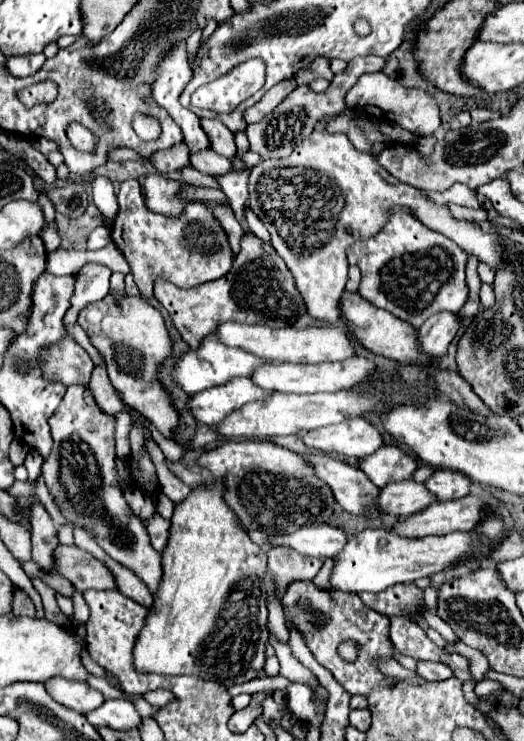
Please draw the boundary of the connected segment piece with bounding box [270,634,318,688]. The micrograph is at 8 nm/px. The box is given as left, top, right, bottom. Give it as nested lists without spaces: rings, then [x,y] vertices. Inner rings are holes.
[[[270,634],[270,644],[276,652],[276,658],[280,660],[280,674],[286,676],[290,682],[300,682],[300,684],[312,684],[312,688],[318,686],[316,676],[312,676],[312,672],[308,668],[304,668],[290,652],[290,646],[280,642],[274,634]]]

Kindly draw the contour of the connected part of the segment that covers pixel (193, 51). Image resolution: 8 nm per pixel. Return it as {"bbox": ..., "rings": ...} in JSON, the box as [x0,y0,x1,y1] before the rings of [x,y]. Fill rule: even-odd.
{"bbox":[187,29,202,63],"rings":[[[197,29],[188,39],[187,39],[187,50],[188,50],[188,59],[190,62],[198,63],[197,59],[199,41],[201,40],[202,30]]]}

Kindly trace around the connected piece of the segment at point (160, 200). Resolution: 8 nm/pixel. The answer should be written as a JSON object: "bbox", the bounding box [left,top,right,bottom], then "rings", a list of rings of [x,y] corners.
{"bbox":[140,174,186,216],"rings":[[[148,174],[146,178],[140,178],[140,186],[144,202],[152,212],[170,216],[178,216],[182,212],[186,200],[178,198],[178,192],[182,190],[180,182],[168,180],[160,174]]]}

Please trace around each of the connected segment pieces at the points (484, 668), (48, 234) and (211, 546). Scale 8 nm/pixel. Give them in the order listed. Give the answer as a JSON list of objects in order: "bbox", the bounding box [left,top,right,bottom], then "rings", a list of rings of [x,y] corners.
[{"bbox":[445,642,490,682],"rings":[[[458,642],[454,646],[448,646],[445,648],[447,652],[460,652],[462,656],[466,656],[470,660],[470,670],[474,674],[474,678],[480,682],[486,678],[486,672],[490,670],[488,668],[488,660],[484,660],[482,652],[480,650],[474,650],[474,648],[468,648],[464,642]]]},{"bbox":[42,222,60,252],"rings":[[[52,222],[52,224],[48,226],[48,230],[42,234],[42,240],[44,240],[48,252],[52,252],[52,250],[58,248],[58,244],[60,244],[60,236],[56,234],[56,224],[54,224],[54,222]]]},{"bbox":[134,482,268,686],"rings":[[[214,482],[202,488],[194,488],[192,494],[182,502],[176,504],[174,516],[172,516],[172,528],[170,528],[170,540],[168,546],[162,554],[162,582],[160,588],[154,596],[154,606],[152,612],[146,620],[146,626],[142,628],[138,640],[136,640],[136,650],[134,650],[134,664],[140,672],[154,672],[154,674],[170,674],[170,676],[178,676],[178,674],[194,674],[194,676],[204,676],[206,680],[216,680],[220,684],[232,686],[232,684],[242,684],[248,682],[252,678],[258,676],[258,670],[264,668],[264,660],[266,660],[266,644],[268,644],[268,610],[266,610],[266,598],[268,598],[268,586],[266,586],[266,552],[254,544],[248,534],[242,530],[242,526],[238,524],[238,518],[234,516],[234,512],[230,510],[230,506],[224,502],[222,498],[222,482]]]}]

